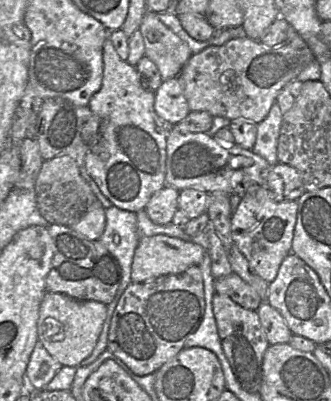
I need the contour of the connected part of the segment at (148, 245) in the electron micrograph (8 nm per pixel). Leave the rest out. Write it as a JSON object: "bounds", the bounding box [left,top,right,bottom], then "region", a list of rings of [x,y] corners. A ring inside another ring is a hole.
{"bounds":[131,234,205,283],"region":[[[163,234],[143,237],[134,252],[131,283],[141,283],[199,265],[205,255],[200,245]]]}

